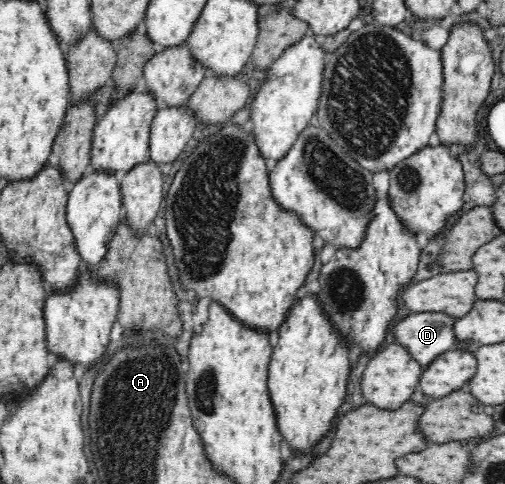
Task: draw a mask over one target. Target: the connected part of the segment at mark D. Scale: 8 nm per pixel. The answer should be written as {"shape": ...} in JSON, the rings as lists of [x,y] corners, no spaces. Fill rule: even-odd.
{"shape":[[[443,312],[411,313],[393,325],[396,343],[427,367],[436,357],[456,349],[456,318]]]}

